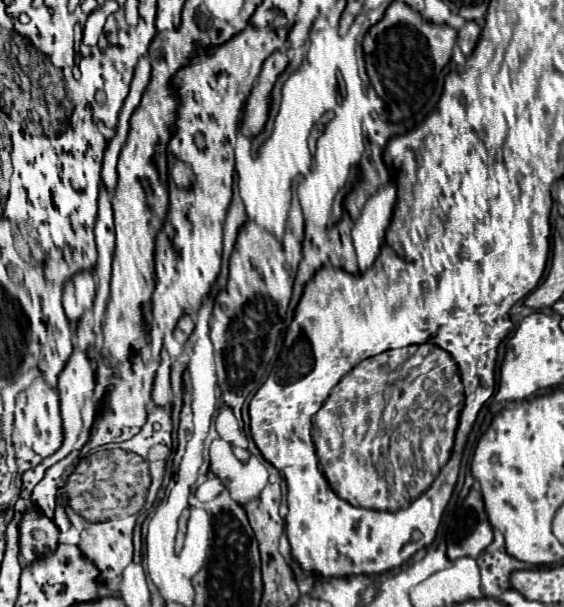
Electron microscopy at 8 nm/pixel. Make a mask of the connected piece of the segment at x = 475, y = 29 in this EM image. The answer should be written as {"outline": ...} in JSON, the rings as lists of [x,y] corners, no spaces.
{"outline":[[[466,22],[458,30],[458,46],[460,46],[464,56],[468,56],[474,50],[474,46],[478,42],[478,36],[480,36],[480,26],[476,22]]]}

